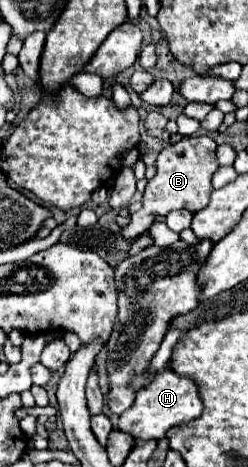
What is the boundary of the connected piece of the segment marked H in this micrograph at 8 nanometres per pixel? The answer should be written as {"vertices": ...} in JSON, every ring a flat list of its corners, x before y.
{"vertices":[[168,368,160,374,156,374,148,386,138,390,134,406,118,418,118,430,126,432,138,440,164,438,164,434,174,424,190,422,190,420,198,418,200,412,202,412,202,400,198,394,198,386,192,386,192,382,188,378,182,378]]}

